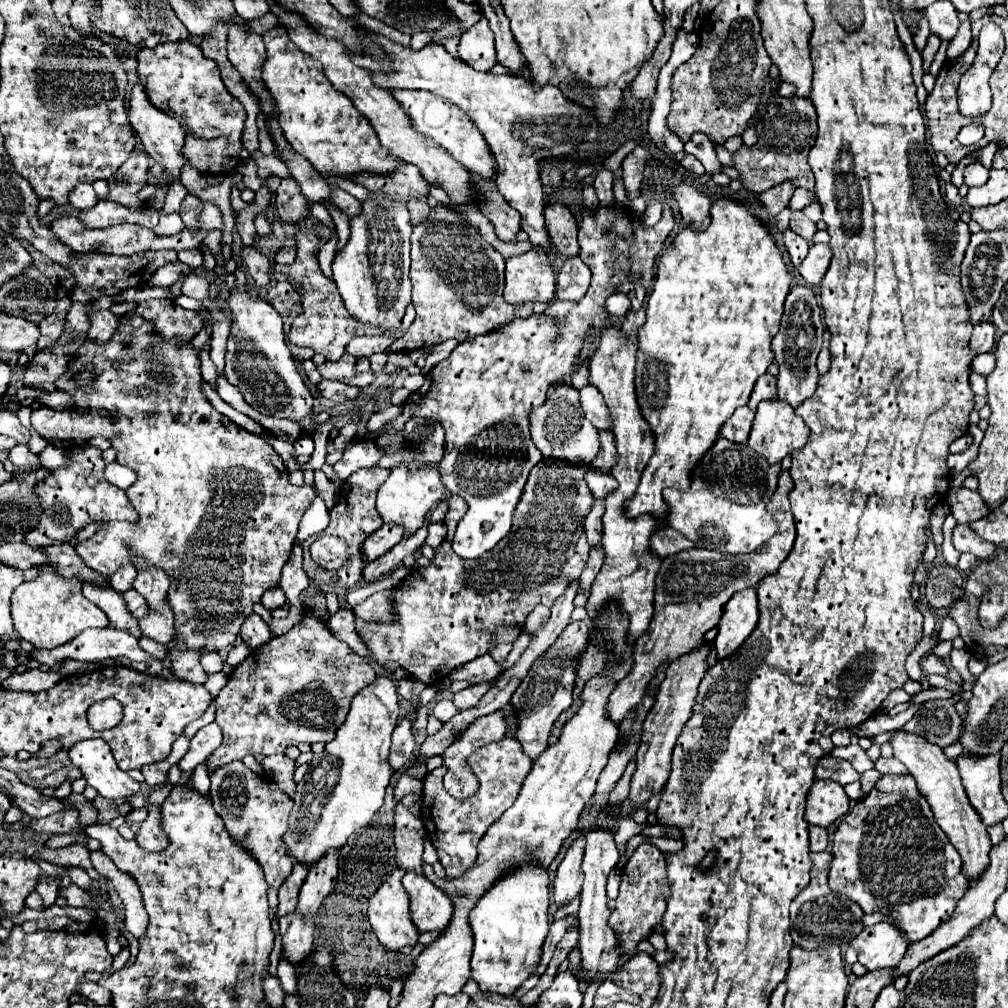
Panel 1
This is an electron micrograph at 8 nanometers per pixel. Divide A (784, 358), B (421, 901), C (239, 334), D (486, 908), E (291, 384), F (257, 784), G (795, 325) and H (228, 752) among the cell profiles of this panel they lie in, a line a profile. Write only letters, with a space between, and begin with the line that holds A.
A G
B
C E
D
F
H

